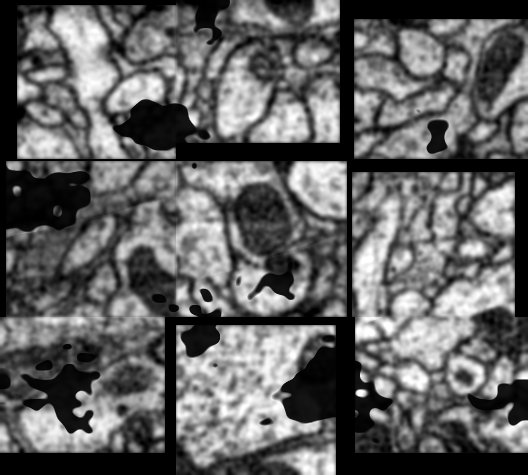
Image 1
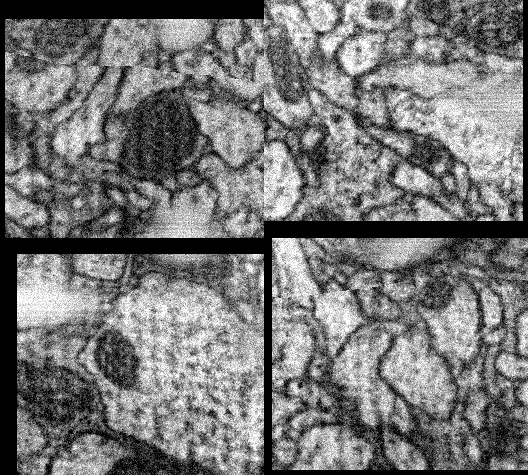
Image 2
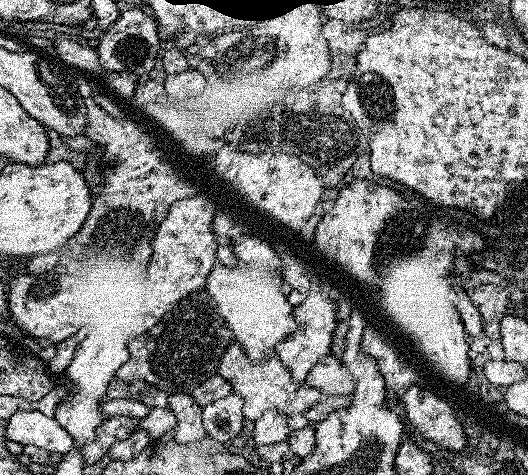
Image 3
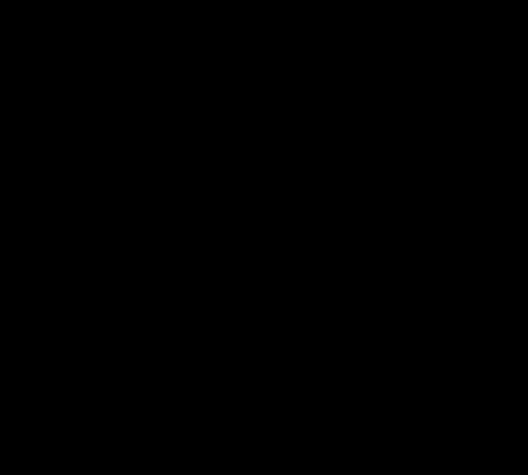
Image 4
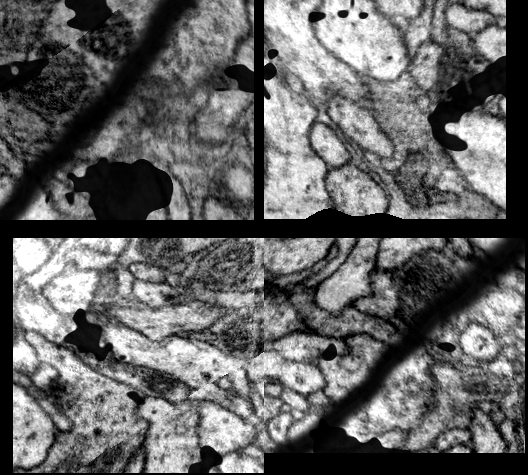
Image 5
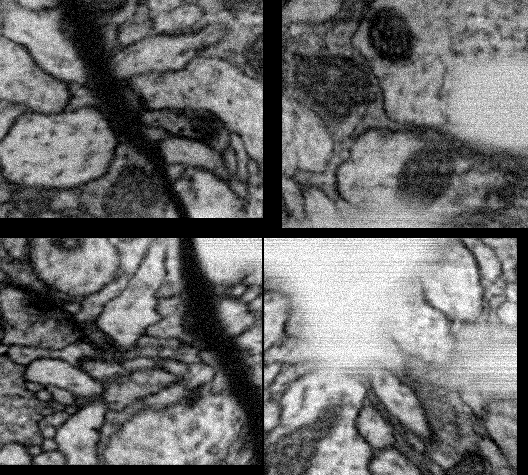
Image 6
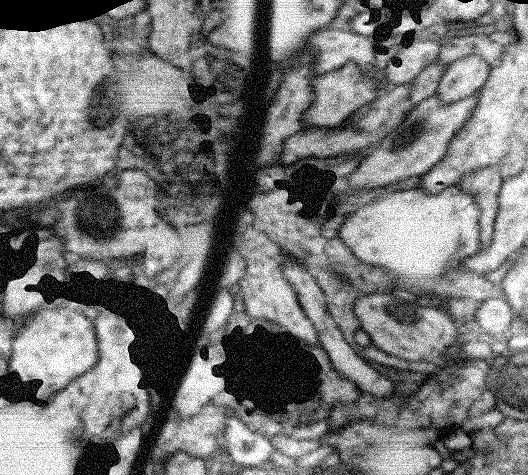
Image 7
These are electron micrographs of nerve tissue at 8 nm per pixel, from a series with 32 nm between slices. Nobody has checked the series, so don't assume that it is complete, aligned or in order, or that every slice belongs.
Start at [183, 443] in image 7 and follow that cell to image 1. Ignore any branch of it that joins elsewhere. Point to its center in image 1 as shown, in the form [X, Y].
[427, 339]

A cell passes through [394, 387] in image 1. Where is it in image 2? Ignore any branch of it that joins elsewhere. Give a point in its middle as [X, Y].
[285, 451]

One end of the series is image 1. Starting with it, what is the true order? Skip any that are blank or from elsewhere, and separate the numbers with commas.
1, 3, 6, 2, 5, 7

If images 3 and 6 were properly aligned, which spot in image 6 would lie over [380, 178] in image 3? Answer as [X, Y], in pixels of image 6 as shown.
[395, 122]

